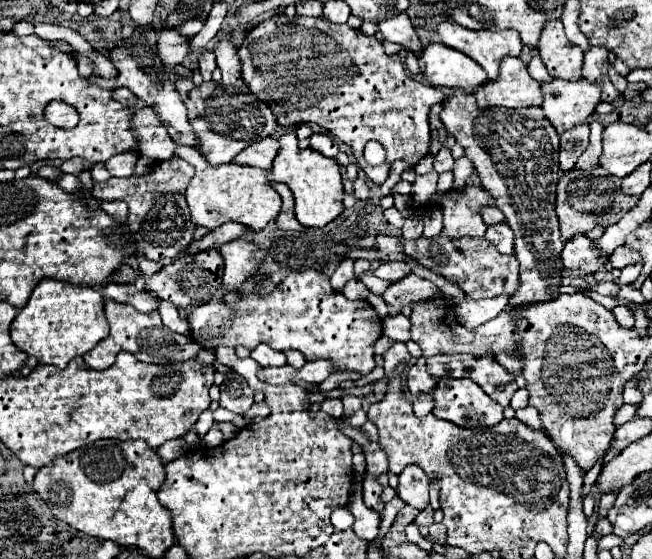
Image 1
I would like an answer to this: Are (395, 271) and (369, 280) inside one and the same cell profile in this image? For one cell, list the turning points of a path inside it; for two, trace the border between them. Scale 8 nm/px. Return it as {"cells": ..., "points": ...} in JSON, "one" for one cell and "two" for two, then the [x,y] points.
{"cells":"two","points":[[374,274],[376,277],[393,282]]}

